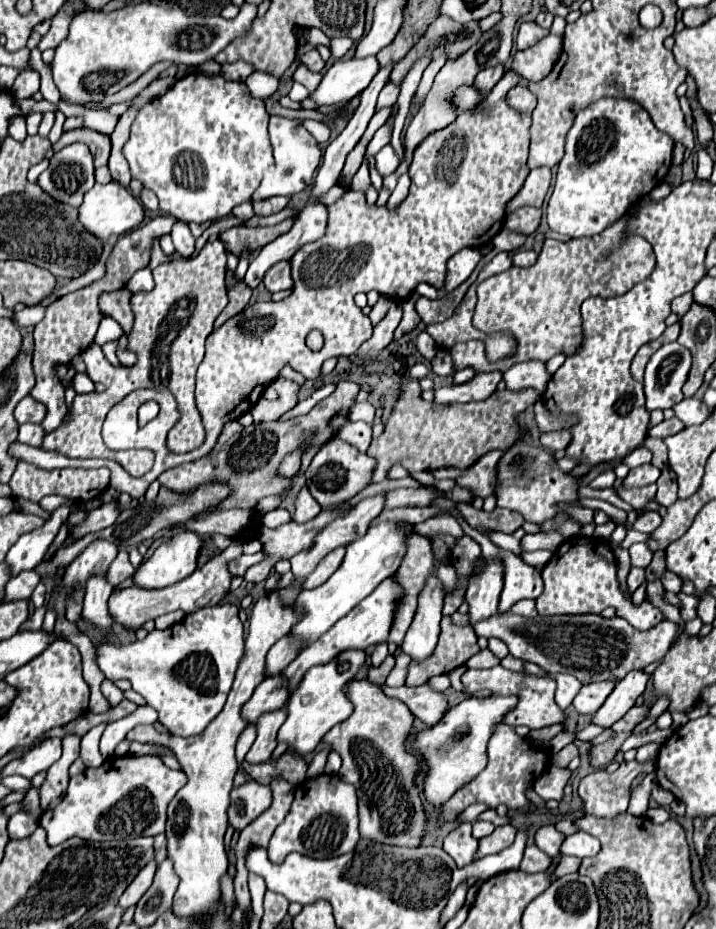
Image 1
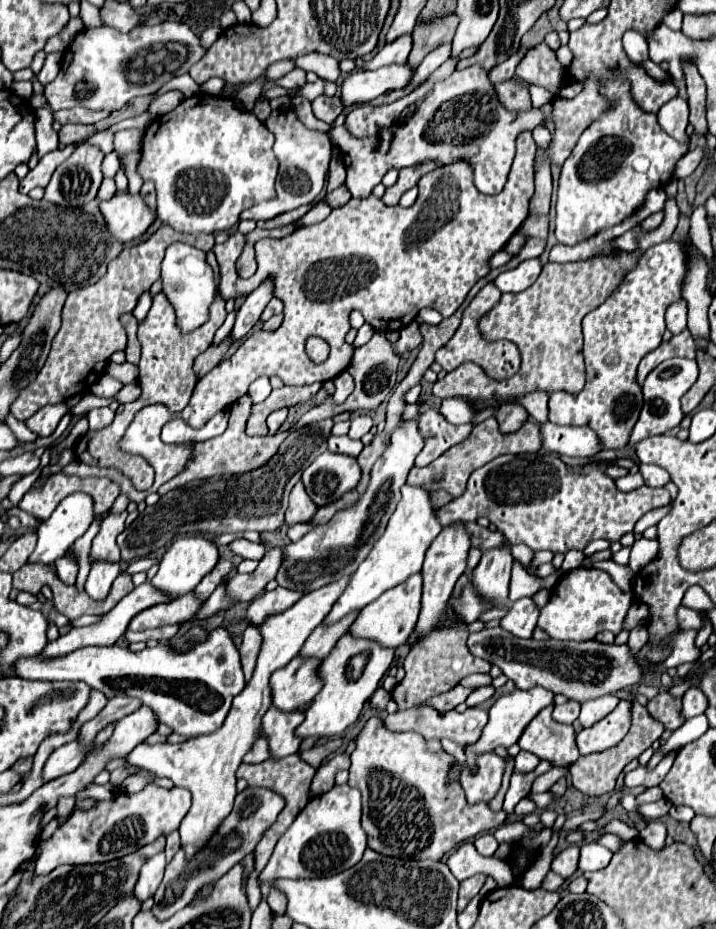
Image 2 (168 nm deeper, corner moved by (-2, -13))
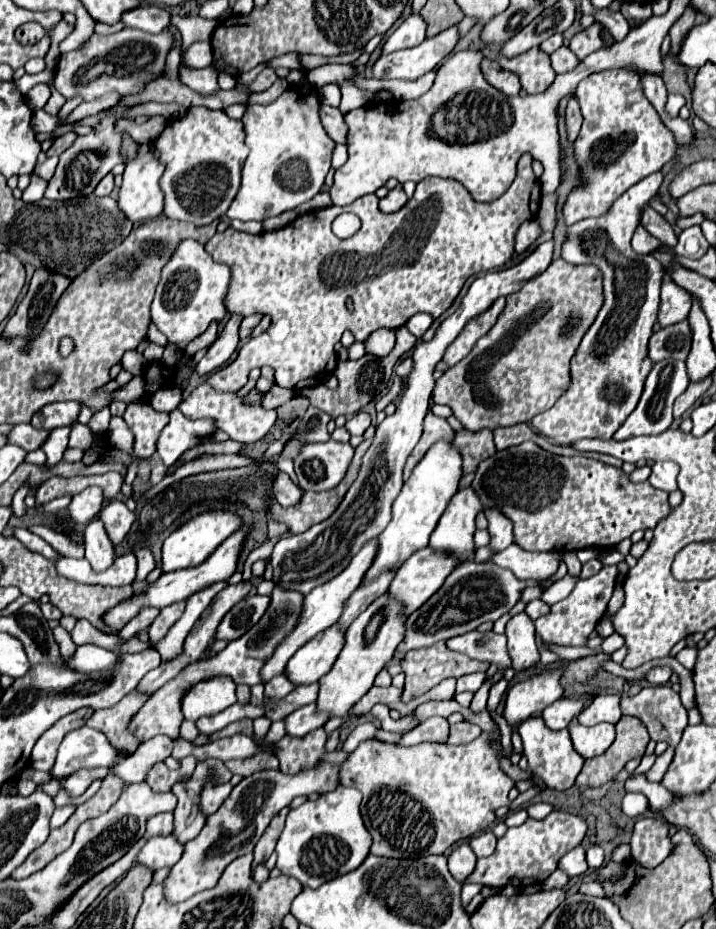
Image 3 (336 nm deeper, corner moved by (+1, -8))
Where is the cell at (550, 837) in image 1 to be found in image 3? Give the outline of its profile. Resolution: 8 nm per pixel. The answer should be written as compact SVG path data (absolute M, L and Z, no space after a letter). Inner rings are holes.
M577 846L571 852L567 852L561 860L559 860L559 868L567 874L567 876L579 876L583 872L587 872L587 862L585 862L585 848Z

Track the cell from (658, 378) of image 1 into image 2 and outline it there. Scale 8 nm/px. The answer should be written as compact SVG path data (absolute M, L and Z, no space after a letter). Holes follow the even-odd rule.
M674 357L674 359L668 359L664 363L660 363L656 369L652 369L642 385L642 391L644 391L644 407L640 411L640 417L638 417L638 423L634 425L632 429L632 435L630 435L630 443L638 443L640 439L646 439L650 435L664 435L666 431L674 429L680 425L682 421L682 411L680 411L680 399L682 395L696 383L698 379L698 365L694 359L680 359L680 357Z

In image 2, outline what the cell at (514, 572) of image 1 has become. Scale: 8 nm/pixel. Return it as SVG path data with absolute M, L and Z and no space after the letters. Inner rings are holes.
M520 599L516 603L512 603L510 613L502 619L500 627L510 631L516 637L522 639L532 639L532 633L536 629L536 621L538 621L538 613L540 609L534 605L532 599Z

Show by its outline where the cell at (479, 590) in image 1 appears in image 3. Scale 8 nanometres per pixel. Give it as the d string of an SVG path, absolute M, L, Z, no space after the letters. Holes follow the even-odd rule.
M485 510L485 516L489 520L489 534L491 534L491 542L489 548L493 550L493 554L505 550L511 542L513 542L513 524L509 522L509 518L505 518L499 510Z

